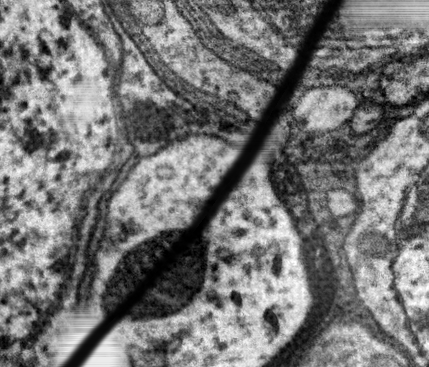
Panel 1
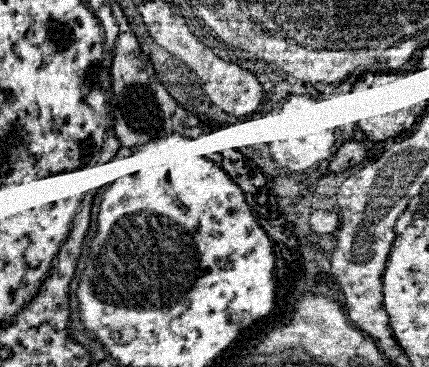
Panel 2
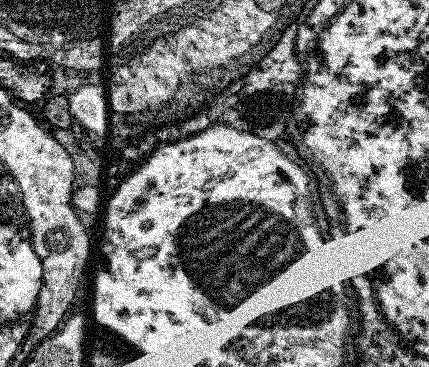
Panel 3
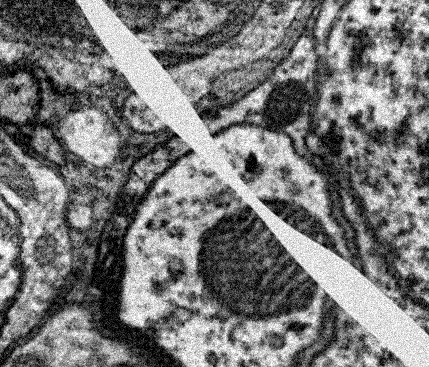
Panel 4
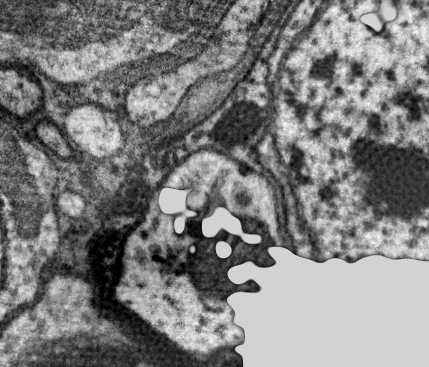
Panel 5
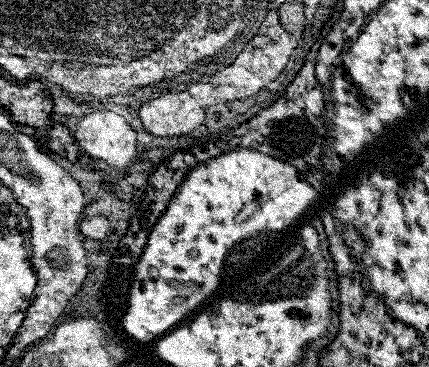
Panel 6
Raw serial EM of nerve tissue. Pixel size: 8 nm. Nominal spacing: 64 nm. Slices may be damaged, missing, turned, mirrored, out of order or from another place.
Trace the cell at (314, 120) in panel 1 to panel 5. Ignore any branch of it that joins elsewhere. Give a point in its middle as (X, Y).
(95, 130)

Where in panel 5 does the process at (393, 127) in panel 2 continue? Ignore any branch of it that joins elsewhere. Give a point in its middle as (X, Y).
(13, 91)

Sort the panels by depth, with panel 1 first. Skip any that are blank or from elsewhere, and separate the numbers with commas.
1, 3, 6, 4, 2, 5

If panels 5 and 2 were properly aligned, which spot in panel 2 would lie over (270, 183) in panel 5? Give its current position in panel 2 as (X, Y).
(114, 185)

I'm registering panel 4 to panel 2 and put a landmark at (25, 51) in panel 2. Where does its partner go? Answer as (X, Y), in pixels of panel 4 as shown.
(395, 55)

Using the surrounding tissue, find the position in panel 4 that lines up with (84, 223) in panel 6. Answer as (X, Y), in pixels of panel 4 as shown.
(68, 214)

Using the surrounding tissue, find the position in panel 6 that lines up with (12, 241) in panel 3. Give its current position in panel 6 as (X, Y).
(11, 259)

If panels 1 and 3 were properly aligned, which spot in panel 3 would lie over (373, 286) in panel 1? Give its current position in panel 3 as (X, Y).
(61, 287)

